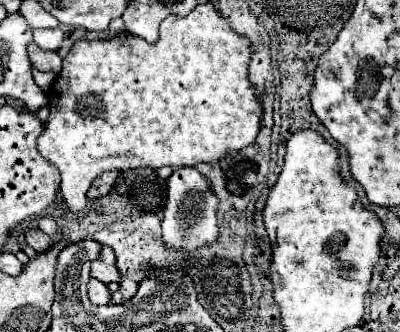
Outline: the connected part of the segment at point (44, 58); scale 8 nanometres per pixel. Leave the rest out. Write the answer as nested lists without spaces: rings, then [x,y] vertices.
[[[29,42],[27,54],[29,54],[31,64],[33,64],[37,70],[59,74],[59,70],[61,70],[61,62],[63,62],[63,60],[61,60],[61,56],[59,56],[57,52],[43,50],[43,48],[39,48],[35,42]]]

